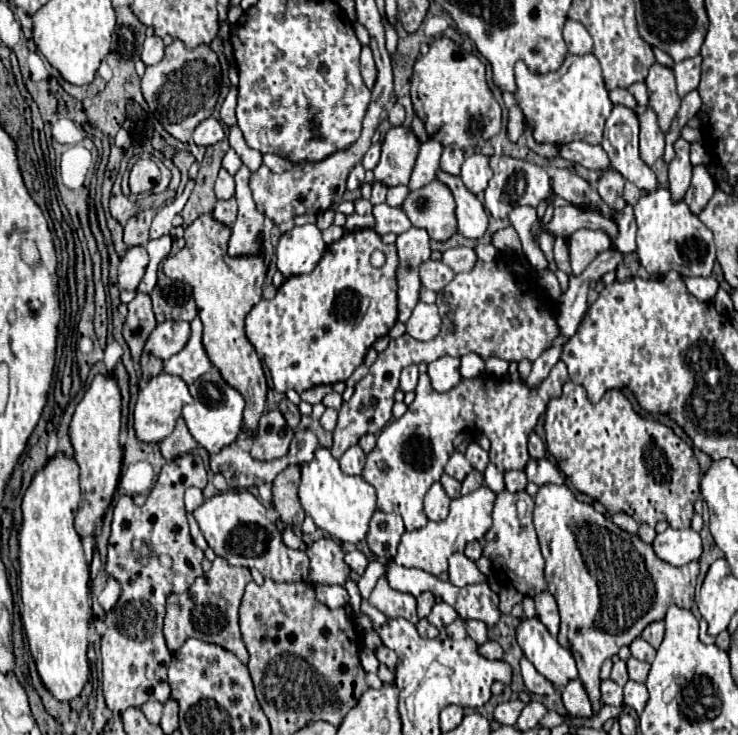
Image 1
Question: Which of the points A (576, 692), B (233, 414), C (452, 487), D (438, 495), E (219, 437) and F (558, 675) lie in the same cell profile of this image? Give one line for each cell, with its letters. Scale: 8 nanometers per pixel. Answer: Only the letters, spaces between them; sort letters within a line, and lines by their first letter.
A
B E
C
D
F

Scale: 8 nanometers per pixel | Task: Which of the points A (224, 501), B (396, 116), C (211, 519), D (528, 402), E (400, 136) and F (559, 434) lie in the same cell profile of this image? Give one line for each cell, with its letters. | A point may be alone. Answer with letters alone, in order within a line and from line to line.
A C
B
D
E
F

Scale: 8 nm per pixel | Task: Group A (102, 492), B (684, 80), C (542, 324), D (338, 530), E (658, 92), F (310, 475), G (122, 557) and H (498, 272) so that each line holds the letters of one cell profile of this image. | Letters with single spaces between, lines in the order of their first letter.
A
B
C H
D F
E
G

